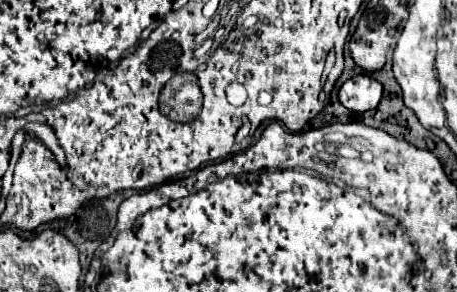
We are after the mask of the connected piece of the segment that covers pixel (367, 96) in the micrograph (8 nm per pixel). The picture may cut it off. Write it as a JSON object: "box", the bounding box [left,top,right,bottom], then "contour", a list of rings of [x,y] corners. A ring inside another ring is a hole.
{"box":[339,73,383,113],"contour":[[[367,73],[355,75],[339,89],[341,103],[355,113],[375,109],[381,101],[381,95],[383,95],[383,85],[377,79],[369,77]]]}

